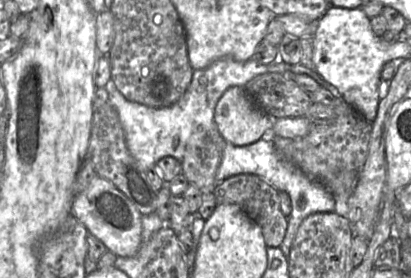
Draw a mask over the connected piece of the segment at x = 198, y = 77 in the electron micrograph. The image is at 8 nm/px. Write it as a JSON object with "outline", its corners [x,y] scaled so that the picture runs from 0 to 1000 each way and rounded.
{"outline":[[[560,205],[530,212],[496,248],[472,252],[465,299],[443,349],[421,378],[399,388],[372,388],[307,356],[287,327],[273,281],[253,313],[263,331],[263,367],[285,399],[316,554],[358,615],[404,561],[443,579],[462,493],[487,464],[506,464],[521,446],[526,378],[552,320],[567,309],[596,313],[628,270],[689,266],[693,255],[749,270],[815,349],[832,356],[825,324],[786,284],[762,245],[747,245],[735,230],[696,230],[684,216],[659,230],[635,230],[618,212],[577,219]]]}

